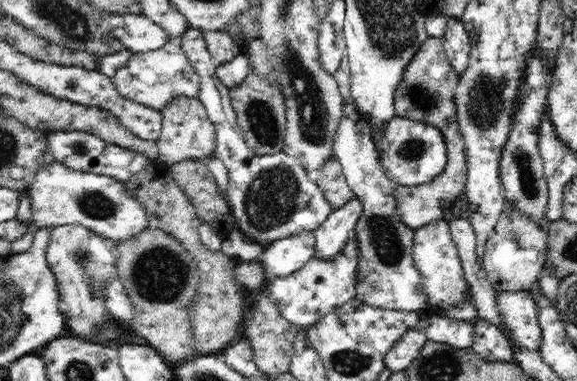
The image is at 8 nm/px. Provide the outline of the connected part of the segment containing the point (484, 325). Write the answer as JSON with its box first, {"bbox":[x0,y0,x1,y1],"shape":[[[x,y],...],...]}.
{"bbox":[470,318,518,365],"shape":[[[476,318],[472,322],[474,327],[474,340],[470,345],[472,350],[487,361],[503,361],[503,363],[518,365],[518,360],[511,350],[509,338],[501,332],[501,328],[491,322]]]}

